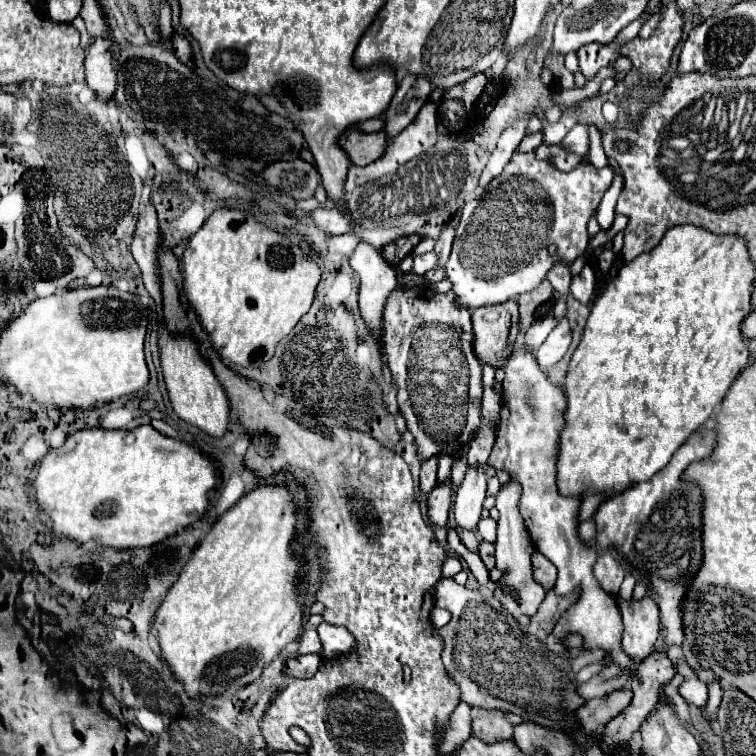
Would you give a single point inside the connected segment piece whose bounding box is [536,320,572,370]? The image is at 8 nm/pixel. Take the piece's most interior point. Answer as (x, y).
(555, 346)

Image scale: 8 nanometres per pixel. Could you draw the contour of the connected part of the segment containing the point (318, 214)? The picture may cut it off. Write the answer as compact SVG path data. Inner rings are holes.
M316 208L314 212L310 212L310 218L312 218L312 222L316 224L318 230L322 230L322 232L326 232L330 236L334 236L334 234L346 234L346 232L352 230L350 222L346 218L342 218L336 212L336 208L330 208L330 210Z

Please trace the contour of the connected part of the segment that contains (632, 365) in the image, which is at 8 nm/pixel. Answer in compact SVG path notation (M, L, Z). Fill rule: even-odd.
M684 224L674 226L666 232L662 242L646 254L640 254L636 260L624 264L616 278L610 280L610 284L604 288L604 292L594 300L582 340L568 364L568 372L564 382L560 384L566 396L566 410L564 410L564 428L560 432L560 452L558 452L558 492L562 496L584 496L584 494L600 494L604 498L612 498L616 494L622 494L634 484L650 480L658 470L662 470L674 452L688 440L696 428L700 428L714 410L722 404L726 398L728 388L732 386L734 378L740 374L740 370L748 364L748 346L744 336L740 334L740 322L746 314L750 314L750 294L752 294L752 282L754 282L754 266L750 266L746 256L746 246L740 238L732 236L718 236L704 228Z

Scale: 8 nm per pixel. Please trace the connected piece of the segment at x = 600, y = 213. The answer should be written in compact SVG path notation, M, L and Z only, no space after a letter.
M614 170L614 180L612 180L610 188L606 190L606 194L604 194L604 198L602 198L602 202L600 202L598 210L596 210L596 220L598 220L602 230L608 230L612 226L614 206L616 206L618 196L622 194L622 190L624 190L624 176L622 176L622 172Z

